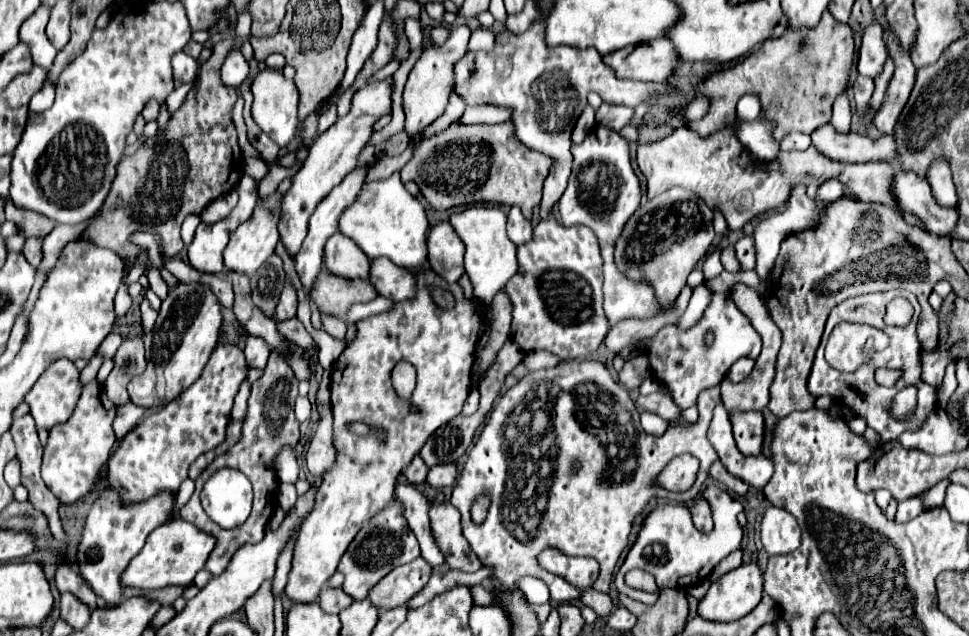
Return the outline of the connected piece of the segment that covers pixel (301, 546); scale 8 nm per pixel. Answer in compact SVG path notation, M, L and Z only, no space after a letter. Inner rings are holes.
M418 270L418 272L416 272L416 296L414 296L414 298L412 298L412 300L406 300L406 302L398 302L398 304L394 304L394 308L392 308L392 310L388 310L388 312L386 312L386 314L378 314L378 316L370 316L370 318L366 318L366 320L360 320L360 322L356 322L356 328L358 328L358 332L356 332L356 338L354 338L354 342L350 342L350 344L348 344L348 346L346 346L346 348L344 348L344 352L342 352L342 354L340 354L340 358L338 358L338 360L336 360L336 362L334 362L334 370L332 370L332 376L330 376L330 404L332 404L332 414L334 414L334 436L332 436L332 444L334 444L334 448L336 448L336 462L334 462L334 464L332 464L332 468L330 468L330 470L328 470L328 472L324 472L324 476L322 476L322 484L320 484L320 486L318 486L318 492L316 492L316 502L314 502L314 508L312 508L312 512L310 512L310 514L308 514L308 518L306 518L306 520L304 520L304 524L302 524L302 530L300 530L300 536L298 536L298 542L296 542L296 546L294 546L294 560L292 560L292 570L290 570L290 574L288 574L288 584L286 584L286 588L284 588L284 592L286 592L286 596L288 596L288 598L290 598L290 600L292 600L292 602L316 602L316 600L318 600L318 594L320 594L320 588L322 588L322 586L324 586L324 584L326 584L326 580L328 580L328 578L330 578L330 576L332 576L332 574L334 574L334 572L336 572L336 566L338 566L338 562L340 562L340 558L342 558L342 554L344 554L344 550L346 550L346 548L348 548L348 544L350 544L350 542L352 542L352 538L354 538L354 534L356 534L356 532L358 532L358 530L360 530L360 528L362 528L362 524L364 524L364 522L368 522L368 520L370 520L370 518L372 518L372 516L374 516L374 514L376 514L376 512L380 512L380 510L382 510L382 508L384 508L384 506L388 506L388 502L392 502L392 498L394 498L394 488L396 488L396 480L398 480L398 476L400 476L400 474L402 474L402 470L404 470L404 468L406 468L406 466L408 466L408 464L410 464L410 462L412 462L412 458L414 458L414 456L416 456L416 454L418 454L418 452L420 452L420 448L422 448L422 446L424 446L424 442L426 442L426 440L428 440L428 436L430 436L430 434L432 434L432 432L434 432L434 430L438 430L438 428L440 428L440 426L442 426L442 424L446 424L446 422L450 422L450 420L452 420L452 418L456 418L456 416L458 416L458 414L460 414L460 412L462 412L462 406L464 406L464 402L466 402L466 398L468 398L468 394L470 394L470 386L472 386L472 378L470 378L470 372L472 372L472 364L474 364L474 352L476 352L476 346L478 346L478 340L480 340L480 334L482 334L482 332L480 332L480 330L482 330L482 326L484 326L484 310L482 310L482 308L480 308L480 304L478 304L478 302L476 302L476 300L468 300L468 298L466 298L466 296L464 296L464 292L462 292L462 288L460 288L460 284L458 284L458 282L454 282L454 284L452 284L452 286L450 286L450 284L448 284L448 282L446 282L446 280L442 280L442 278L440 278L440 276L438 276L438 274L434 274L434 272L432 272L432 270ZM428 286L438 286L438 288L444 288L444 290L450 290L450 292L452 292L452 294L454 294L454 298L456 298L456 306L454 306L454 310L450 310L450 312L442 312L442 310L440 310L440 308L438 308L438 306L436 306L436 304L434 304L434 302L432 302L432 298L430 298L430 292L428 292ZM400 360L406 360L406 362L410 362L410 364L412 364L412 366L414 366L414 368L416 368L416 372L418 372L418 384L416 384L416 390L414 390L414 394L412 394L412 402L414 402L414 404L416 404L416 406L418 406L418 408L420 408L420 414L412 414L412 410L410 410L410 404L408 404L408 402L406 402L406 400L402 400L402 398L400 398L400 396L398 396L398 394L396 394L396 390L394 390L394 388L392 388L392 382L390 382L390 372L392 372L392 368L394 368L394 366L396 366L396 364L398 364L398 362L400 362ZM348 422L364 422L364 424L366 424L366 426L370 426L370 428L372 428L372 430L382 430L382 432L384 432L384 440L380 440L380 438L378 438L378 436L376 436L376 434L368 434L368 436L364 436L364 438L354 438L354 436L352 436L352 434L350 434L350 432L348 432L348 430L346 430L346 424L348 424Z

